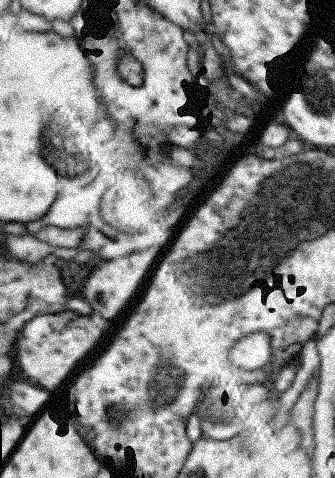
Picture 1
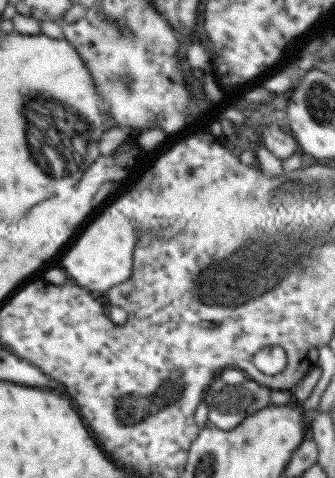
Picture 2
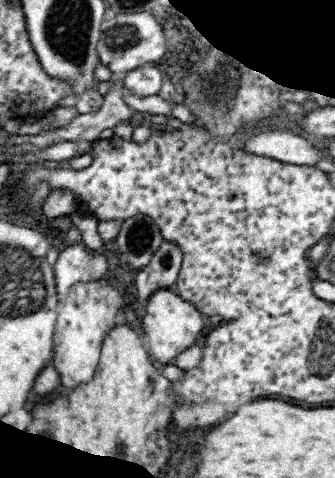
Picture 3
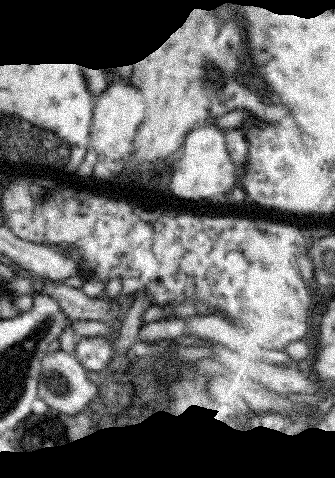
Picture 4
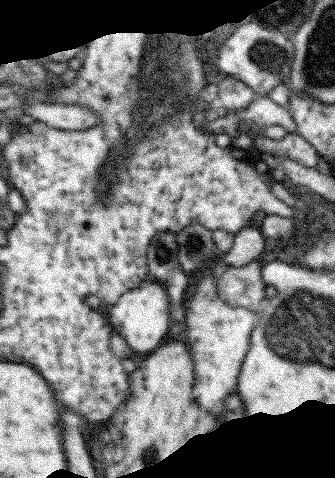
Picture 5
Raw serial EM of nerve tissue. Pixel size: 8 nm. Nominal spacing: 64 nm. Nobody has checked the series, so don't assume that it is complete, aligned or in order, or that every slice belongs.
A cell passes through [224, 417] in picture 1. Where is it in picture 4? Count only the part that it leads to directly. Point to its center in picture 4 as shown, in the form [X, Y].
[330, 262]

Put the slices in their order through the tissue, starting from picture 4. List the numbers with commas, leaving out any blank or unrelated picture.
4, 3, 5, 2, 1

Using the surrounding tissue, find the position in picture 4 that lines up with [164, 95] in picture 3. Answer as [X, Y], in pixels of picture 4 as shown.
[118, 347]

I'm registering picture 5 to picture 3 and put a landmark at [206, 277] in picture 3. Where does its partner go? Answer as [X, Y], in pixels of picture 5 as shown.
[119, 265]

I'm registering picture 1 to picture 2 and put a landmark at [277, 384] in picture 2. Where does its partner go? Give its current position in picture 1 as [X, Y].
[254, 376]

